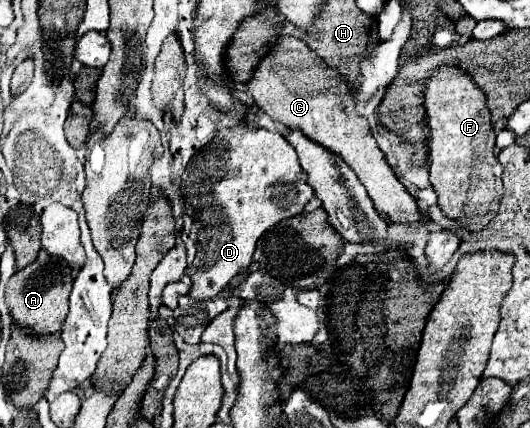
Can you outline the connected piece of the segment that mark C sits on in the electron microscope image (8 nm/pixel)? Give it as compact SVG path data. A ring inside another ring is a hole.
M281 35L267 51L267 57L255 65L255 77L245 83L245 93L271 119L283 123L291 131L305 133L307 139L319 143L331 153L341 155L343 161L357 173L373 201L373 207L379 215L385 215L385 221L415 225L421 219L417 201L395 177L393 169L387 165L381 149L371 137L367 119L355 113L355 99L349 83L335 69L327 67L319 55L307 49L301 39Z

